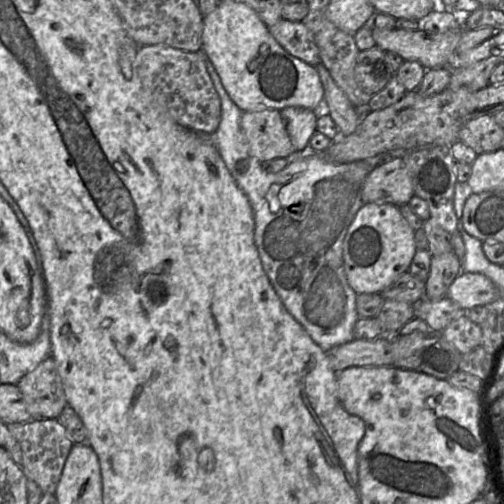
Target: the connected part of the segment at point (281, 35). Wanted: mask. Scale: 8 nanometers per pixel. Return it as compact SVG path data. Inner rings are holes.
M282 18L268 29L275 40L291 55L313 66L320 63L318 46L311 31L302 21Z

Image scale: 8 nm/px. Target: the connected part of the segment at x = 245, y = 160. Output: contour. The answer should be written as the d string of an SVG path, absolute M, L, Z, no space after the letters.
M202 52L208 73L221 103L221 120L213 142L238 186L247 195L254 213L254 241L263 269L287 311L302 325L323 351L354 339L353 329L359 316L357 294L346 279L343 243L350 224L363 206L362 186L372 168L366 161L335 164L316 152L306 152L278 172L267 172L249 149L240 121L243 111L229 97L210 59Z

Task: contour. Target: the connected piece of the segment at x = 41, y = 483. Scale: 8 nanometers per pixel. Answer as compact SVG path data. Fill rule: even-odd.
M38 418L24 423L6 424L22 451L21 468L28 480L34 481L43 494L54 494L61 473L73 446L65 428L53 418Z

